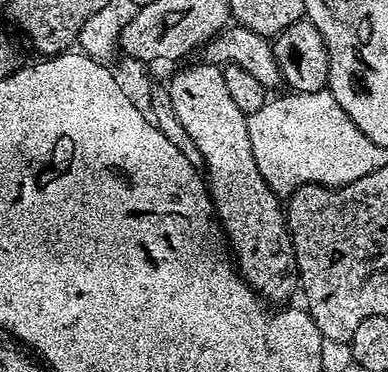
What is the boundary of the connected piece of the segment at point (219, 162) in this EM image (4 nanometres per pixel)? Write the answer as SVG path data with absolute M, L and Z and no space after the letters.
M209 63L201 64L180 70L168 81L176 119L180 119L202 156L212 213L224 234L237 272L259 298L286 301L296 293L300 278L294 263L294 244L286 230L283 202L279 194L270 190L264 175L260 175L260 167L256 167L248 139L247 114L242 113L232 95L228 95L222 69Z

